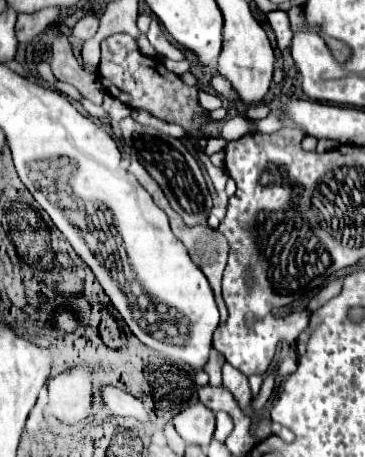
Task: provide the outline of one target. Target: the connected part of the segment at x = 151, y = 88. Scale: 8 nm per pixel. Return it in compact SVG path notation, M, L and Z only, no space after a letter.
M119 33L101 41L99 79L109 95L117 97L133 109L147 109L159 119L181 125L187 137L197 135L201 127L211 121L209 111L199 105L199 87L183 83L183 79L175 73L169 73L159 59L149 59L141 55L137 41L131 35Z

